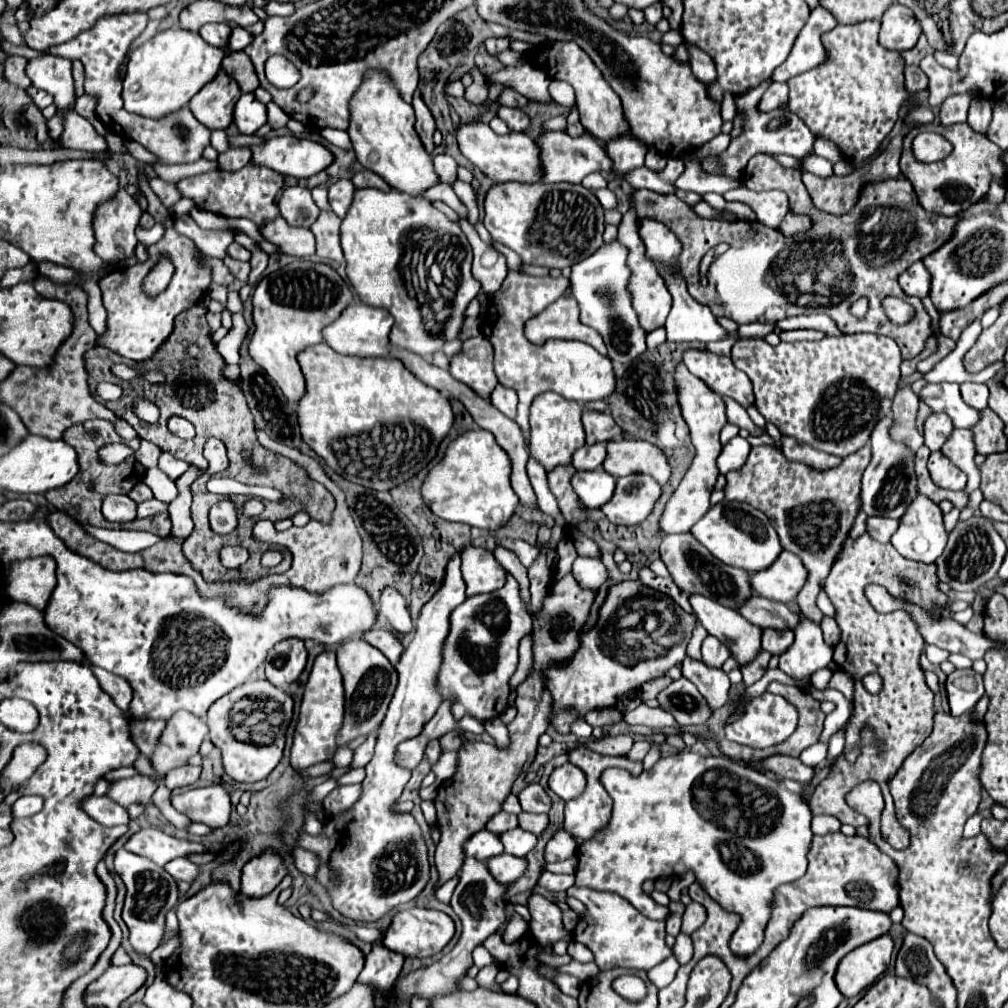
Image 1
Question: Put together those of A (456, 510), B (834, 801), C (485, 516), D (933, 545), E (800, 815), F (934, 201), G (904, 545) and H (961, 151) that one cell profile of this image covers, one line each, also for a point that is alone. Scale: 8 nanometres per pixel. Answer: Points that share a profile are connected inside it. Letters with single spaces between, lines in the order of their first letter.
A C
B
D G
E
F H

